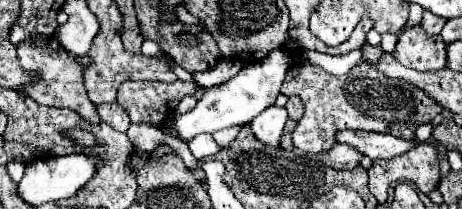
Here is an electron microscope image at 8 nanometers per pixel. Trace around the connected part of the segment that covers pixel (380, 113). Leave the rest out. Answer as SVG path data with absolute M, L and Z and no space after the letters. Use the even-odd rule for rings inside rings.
M367 61L355 65L347 75L331 75L317 65L293 63L281 85L283 95L297 95L305 105L305 113L293 131L293 143L305 153L323 153L327 139L335 139L337 131L361 129L391 133L401 139L413 139L421 123L429 123L443 109L433 103L421 89L401 79L389 79L375 71Z

